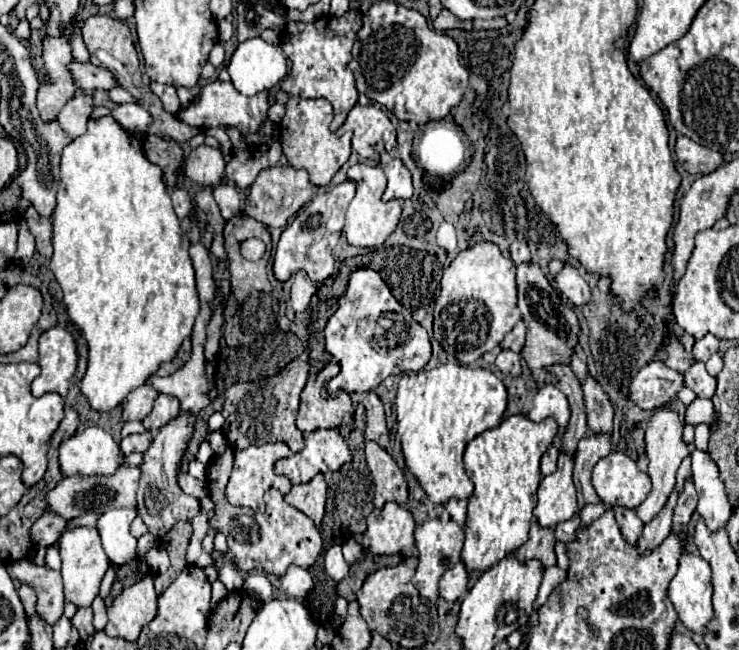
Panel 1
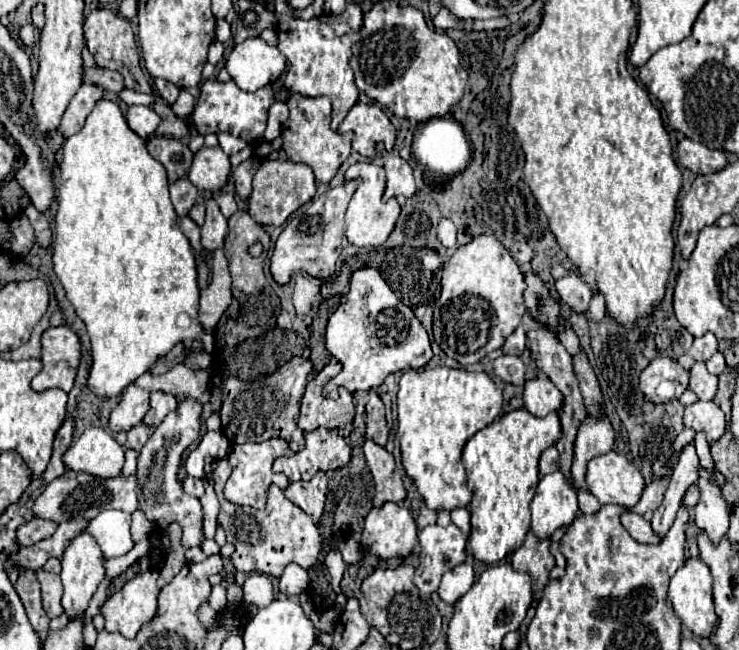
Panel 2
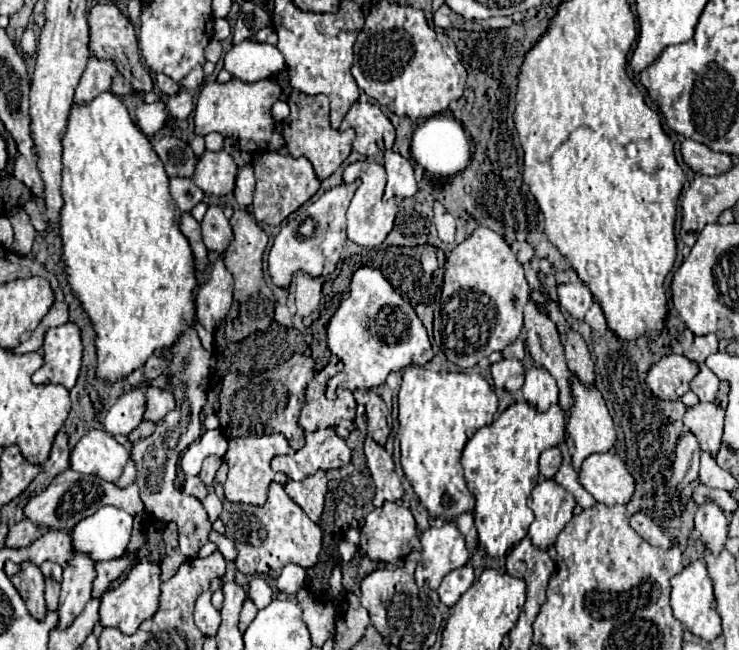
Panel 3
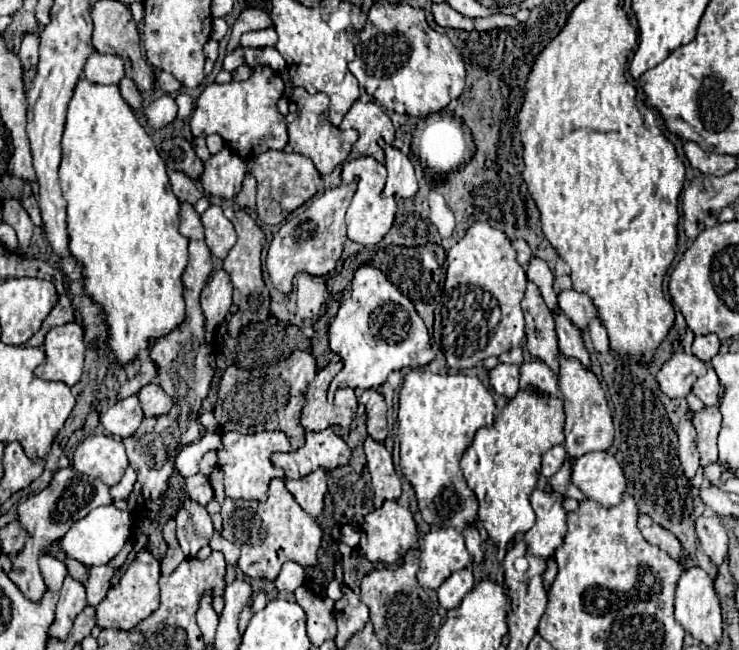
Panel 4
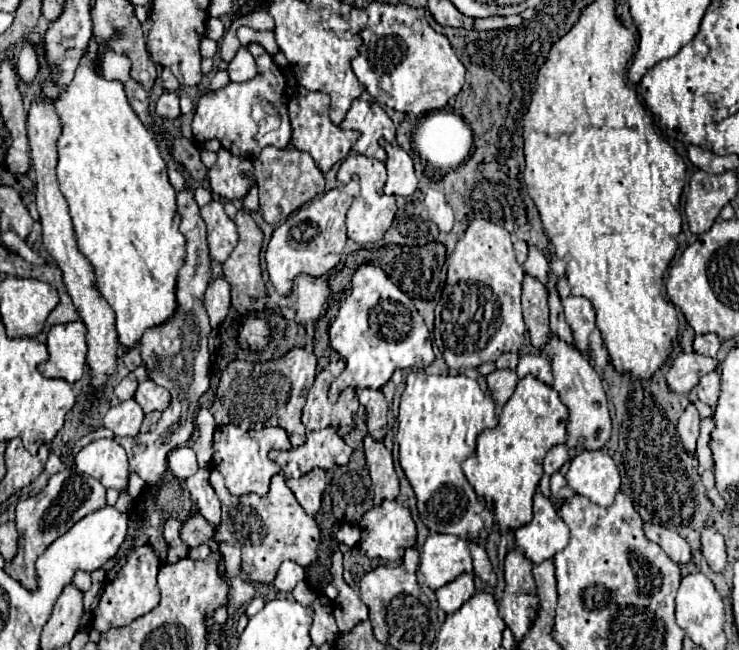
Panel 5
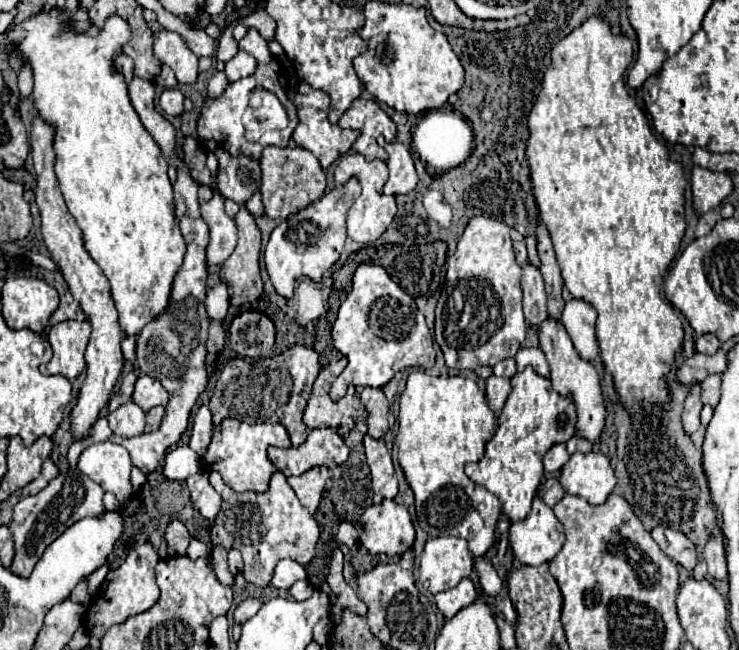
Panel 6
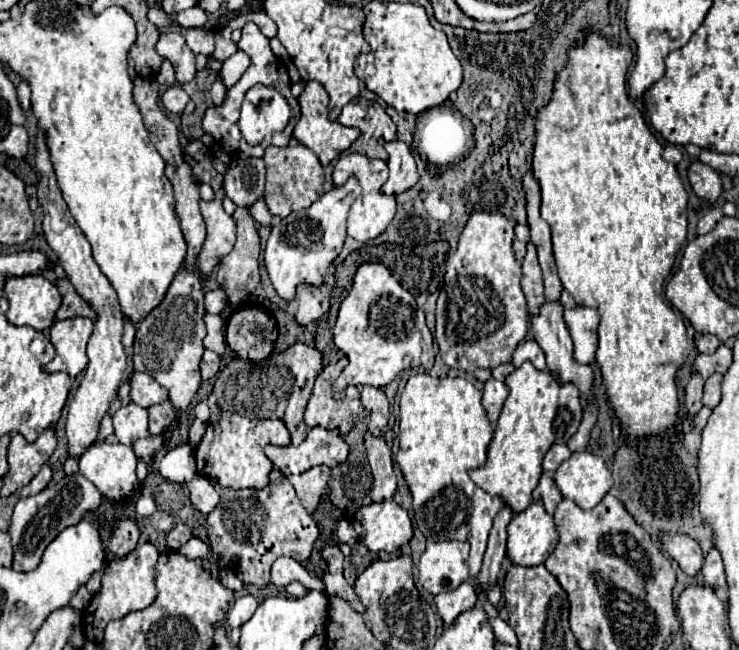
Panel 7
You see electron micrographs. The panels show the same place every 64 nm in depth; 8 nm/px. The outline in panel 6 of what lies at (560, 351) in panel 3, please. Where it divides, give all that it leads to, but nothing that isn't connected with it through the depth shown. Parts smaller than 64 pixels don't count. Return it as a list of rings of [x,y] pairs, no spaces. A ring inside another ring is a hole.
[[[526,264],[522,274],[522,290],[524,290],[524,318],[532,330],[540,330],[540,324],[548,320],[546,310],[546,292],[540,270]]]

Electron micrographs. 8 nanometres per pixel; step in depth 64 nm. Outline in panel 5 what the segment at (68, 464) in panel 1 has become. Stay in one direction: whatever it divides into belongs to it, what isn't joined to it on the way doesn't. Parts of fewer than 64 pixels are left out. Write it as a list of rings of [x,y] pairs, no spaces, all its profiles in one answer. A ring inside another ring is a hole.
[[[100,438],[86,444],[74,458],[76,470],[100,480],[106,488],[124,490],[128,482],[128,458],[114,438]]]

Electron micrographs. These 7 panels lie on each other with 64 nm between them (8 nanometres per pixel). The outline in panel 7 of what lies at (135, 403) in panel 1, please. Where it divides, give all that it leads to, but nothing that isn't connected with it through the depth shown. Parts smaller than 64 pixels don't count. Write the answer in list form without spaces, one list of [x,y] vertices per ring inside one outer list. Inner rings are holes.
[[[134,402],[122,406],[112,416],[112,422],[114,422],[116,438],[126,446],[130,446],[132,440],[136,440],[136,438],[148,436],[148,410],[140,408]]]

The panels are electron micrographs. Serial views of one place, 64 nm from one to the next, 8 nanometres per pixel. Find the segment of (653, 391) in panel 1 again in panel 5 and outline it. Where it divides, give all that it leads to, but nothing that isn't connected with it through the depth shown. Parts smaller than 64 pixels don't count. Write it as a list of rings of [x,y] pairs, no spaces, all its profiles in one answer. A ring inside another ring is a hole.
[[[696,352],[692,354],[678,354],[672,362],[672,366],[666,372],[666,384],[672,392],[680,394],[690,394],[690,390],[698,384],[698,380],[708,374],[710,370],[716,370],[718,360],[716,358],[706,358]]]

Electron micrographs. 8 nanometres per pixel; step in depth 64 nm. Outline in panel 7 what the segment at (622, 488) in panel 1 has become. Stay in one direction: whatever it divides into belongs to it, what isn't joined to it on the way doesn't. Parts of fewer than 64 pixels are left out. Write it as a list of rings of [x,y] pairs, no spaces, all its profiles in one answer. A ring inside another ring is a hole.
[[[574,452],[564,464],[560,464],[560,468],[554,474],[554,482],[564,498],[574,500],[578,506],[588,510],[594,508],[608,494],[608,490],[614,484],[614,478],[602,456],[596,456],[592,452]]]

